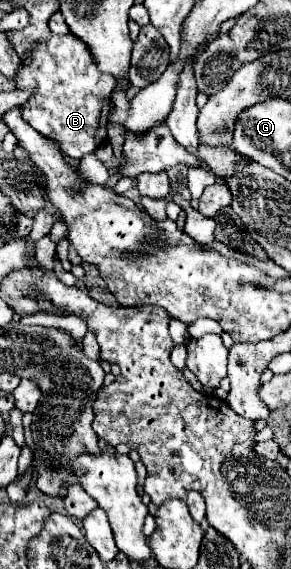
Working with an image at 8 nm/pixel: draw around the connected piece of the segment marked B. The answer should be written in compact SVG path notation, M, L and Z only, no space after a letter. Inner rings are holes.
M66 33L62 37L62 45L56 45L60 49L50 49L46 43L36 43L36 51L32 51L32 59L28 63L20 63L20 71L16 73L16 87L18 89L30 89L32 97L22 105L22 117L42 135L48 139L54 139L60 143L60 149L70 159L82 159L84 155L94 153L106 139L98 139L102 109L108 111L110 93L116 87L116 79L112 75L102 73L96 67L96 61L92 59L92 53L88 51L86 43L82 39L76 39L72 33Z

